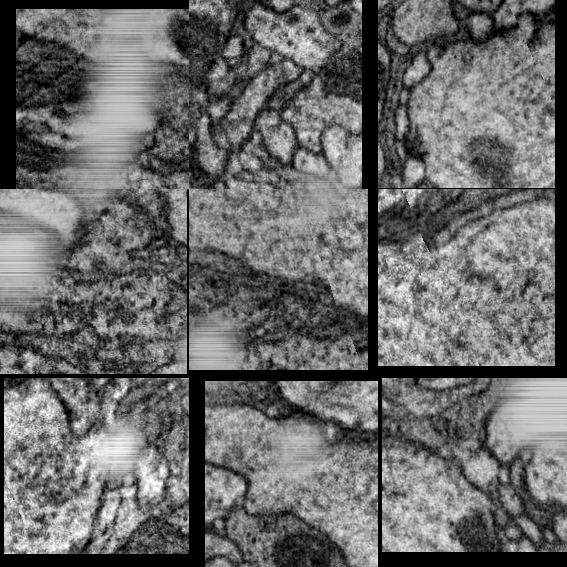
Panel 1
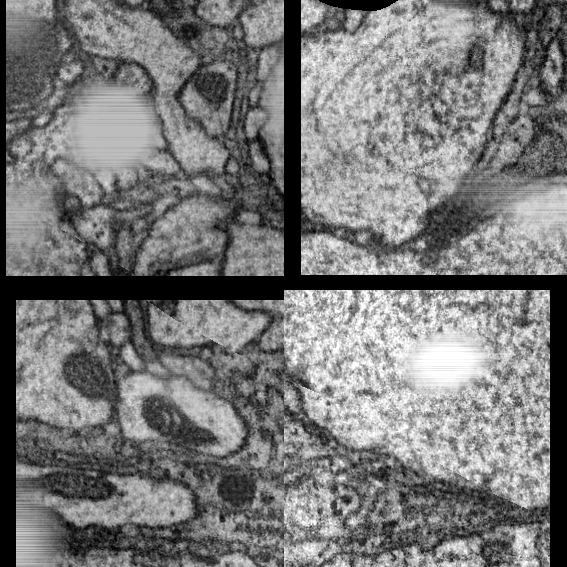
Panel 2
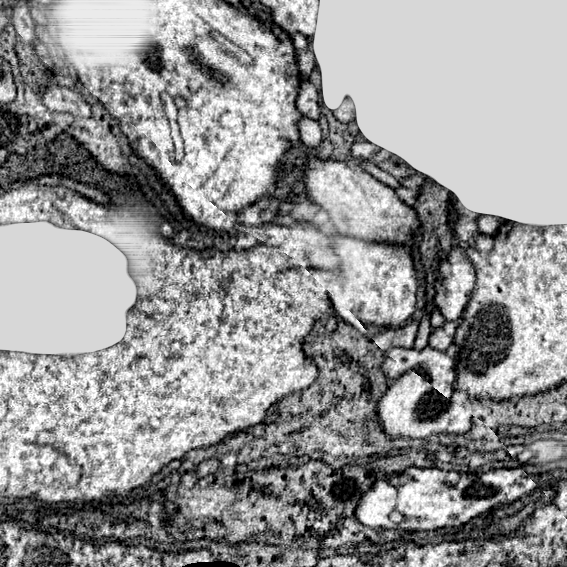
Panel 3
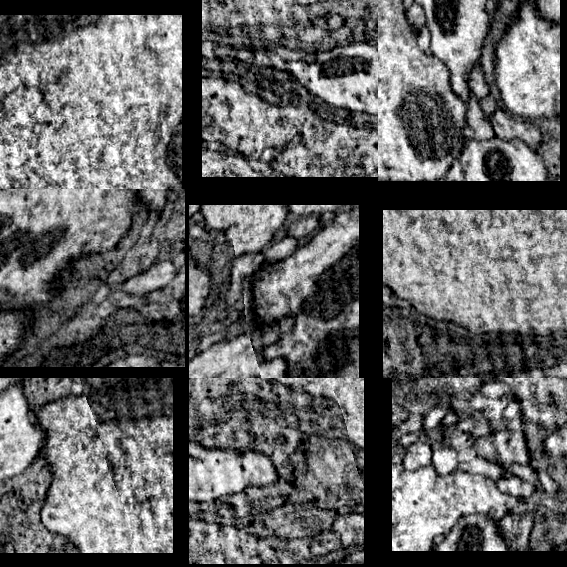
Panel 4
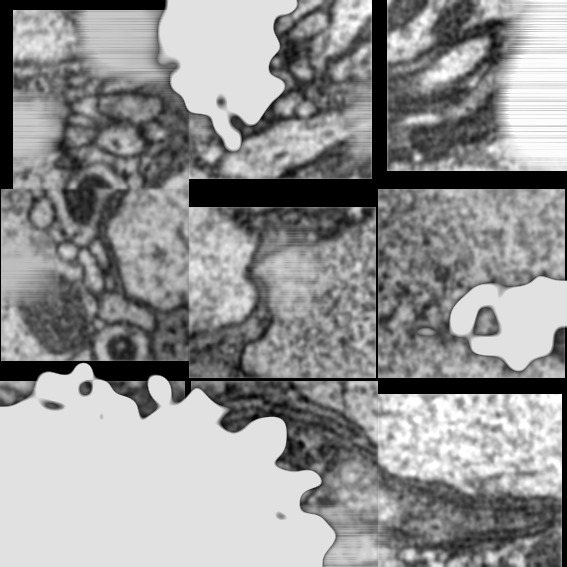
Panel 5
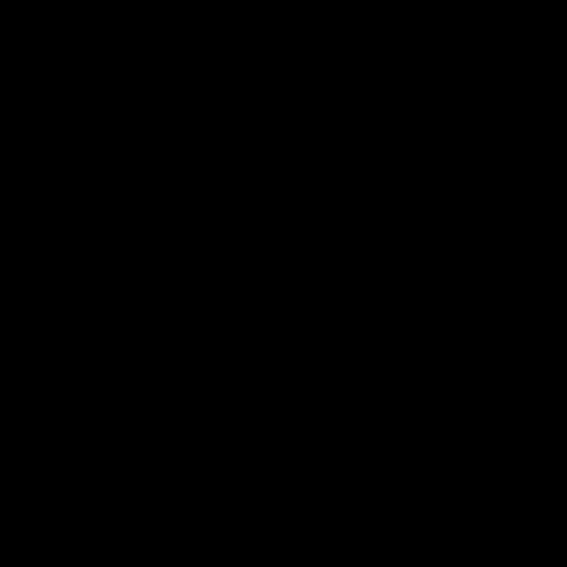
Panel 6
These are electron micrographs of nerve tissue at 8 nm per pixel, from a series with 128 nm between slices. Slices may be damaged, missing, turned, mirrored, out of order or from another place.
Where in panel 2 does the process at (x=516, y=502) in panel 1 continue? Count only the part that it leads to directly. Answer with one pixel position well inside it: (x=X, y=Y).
(x=118, y=325)

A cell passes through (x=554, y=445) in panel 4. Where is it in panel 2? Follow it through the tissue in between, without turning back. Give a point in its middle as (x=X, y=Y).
(x=105, y=28)

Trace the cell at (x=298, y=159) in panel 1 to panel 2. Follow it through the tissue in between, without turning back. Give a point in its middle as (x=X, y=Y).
(x=160, y=163)

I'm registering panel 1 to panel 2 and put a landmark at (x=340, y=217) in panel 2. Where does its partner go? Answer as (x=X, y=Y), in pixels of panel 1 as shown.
(x=322, y=400)

